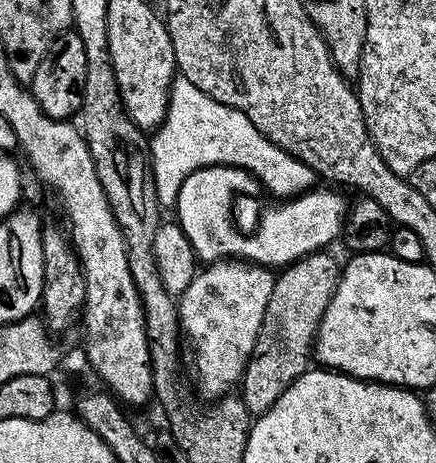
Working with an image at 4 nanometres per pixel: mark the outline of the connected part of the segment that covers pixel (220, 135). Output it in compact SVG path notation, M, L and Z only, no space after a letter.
M180 76L173 79L165 118L151 138L151 165L157 200L165 208L176 207L179 190L187 176L204 166L237 166L252 174L270 195L281 200L314 189L318 181L314 170L267 140L243 112L219 104L219 100L207 92L199 92L191 80Z

